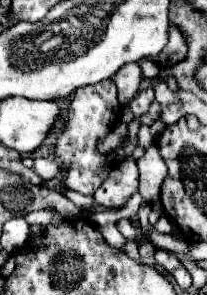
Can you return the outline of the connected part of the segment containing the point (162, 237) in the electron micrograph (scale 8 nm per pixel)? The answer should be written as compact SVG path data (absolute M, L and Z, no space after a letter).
M151 228L151 230L141 230L141 232L143 232L143 236L147 236L147 238L151 240L153 246L167 248L167 250L181 252L181 254L187 254L187 252L189 252L189 244L177 240L177 238L171 236L171 234L161 234L161 232L157 232L155 228Z

